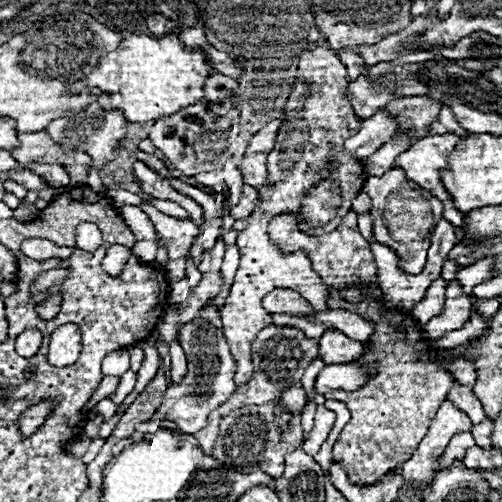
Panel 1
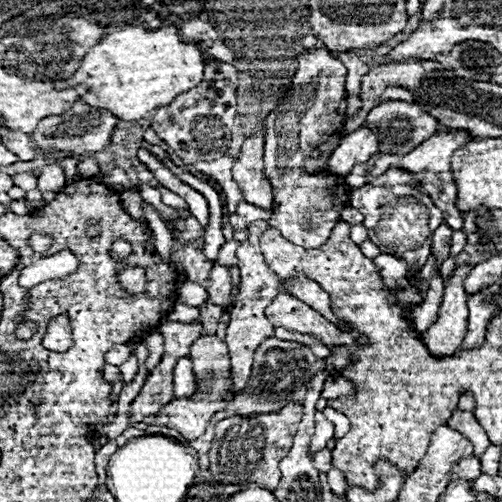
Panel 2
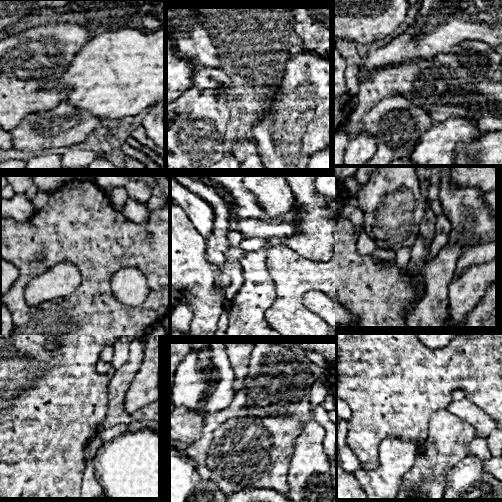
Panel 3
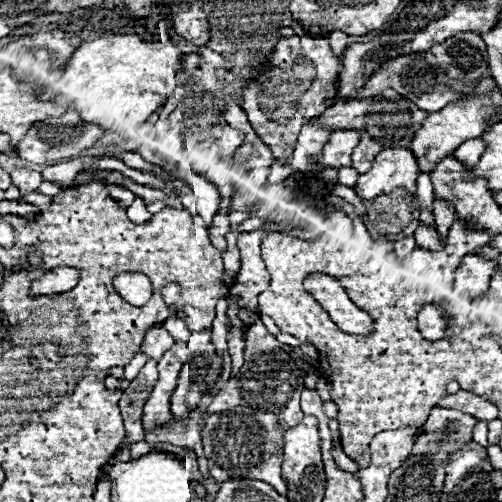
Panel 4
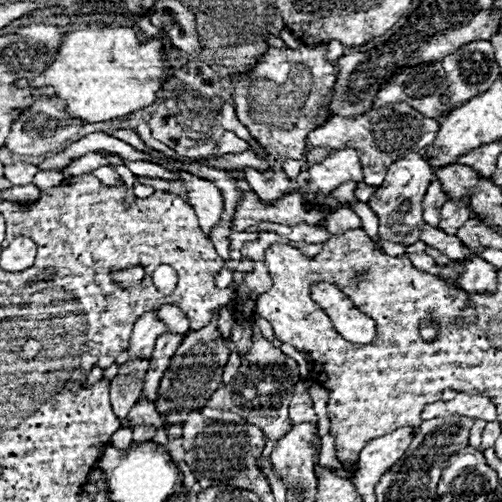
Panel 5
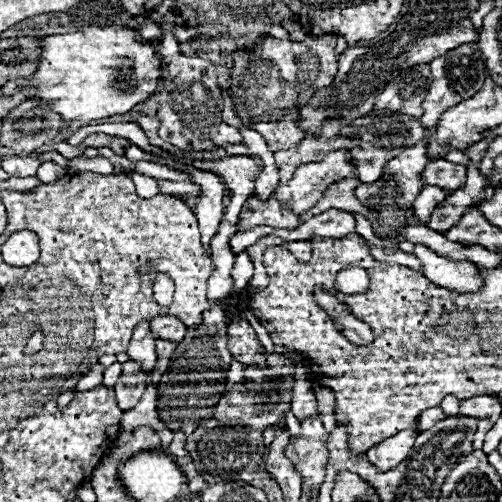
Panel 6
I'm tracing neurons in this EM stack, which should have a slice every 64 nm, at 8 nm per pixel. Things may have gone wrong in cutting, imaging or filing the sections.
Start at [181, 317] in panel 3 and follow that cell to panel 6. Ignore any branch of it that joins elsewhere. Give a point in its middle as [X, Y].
[170, 329]

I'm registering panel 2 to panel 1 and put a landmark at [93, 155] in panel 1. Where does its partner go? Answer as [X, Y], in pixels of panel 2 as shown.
[97, 151]

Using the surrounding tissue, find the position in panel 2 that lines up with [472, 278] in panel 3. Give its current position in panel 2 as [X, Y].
[488, 285]

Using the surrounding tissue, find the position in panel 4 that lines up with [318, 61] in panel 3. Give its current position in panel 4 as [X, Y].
[316, 43]

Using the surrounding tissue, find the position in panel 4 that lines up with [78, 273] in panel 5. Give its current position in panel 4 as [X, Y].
[87, 281]

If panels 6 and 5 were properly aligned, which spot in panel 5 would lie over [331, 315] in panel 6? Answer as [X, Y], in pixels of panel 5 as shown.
[334, 313]

